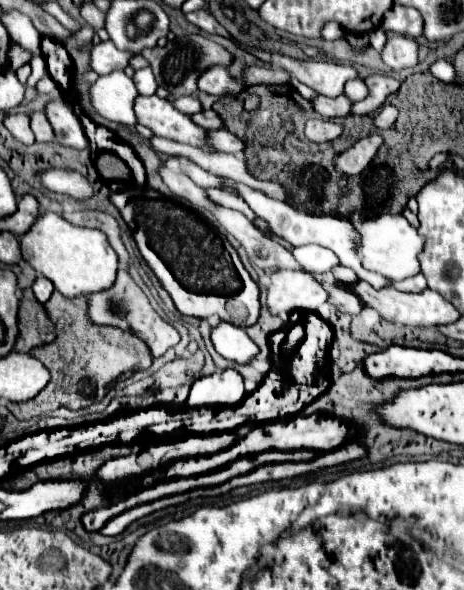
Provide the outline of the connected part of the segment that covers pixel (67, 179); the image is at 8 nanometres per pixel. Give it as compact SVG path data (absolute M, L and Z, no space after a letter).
M47 168L41 170L39 174L41 184L49 190L49 192L57 192L57 194L67 194L73 200L89 200L93 196L93 184L81 176L75 170L67 170L67 168Z

